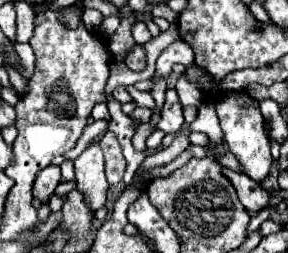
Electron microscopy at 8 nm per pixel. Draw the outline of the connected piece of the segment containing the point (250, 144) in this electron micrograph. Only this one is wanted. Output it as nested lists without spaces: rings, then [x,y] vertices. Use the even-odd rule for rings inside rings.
[[[232,92],[230,96],[226,94],[216,104],[216,114],[220,118],[220,128],[224,132],[224,142],[226,142],[228,150],[240,162],[242,172],[260,184],[270,172],[272,156],[270,156],[270,140],[266,134],[266,124],[264,124],[260,110],[258,110],[258,102],[242,92]]]

